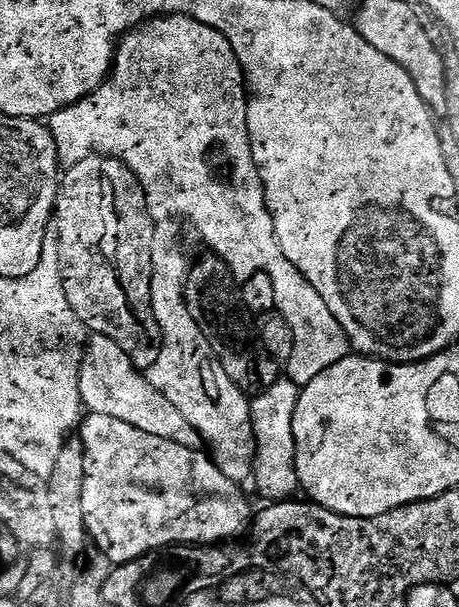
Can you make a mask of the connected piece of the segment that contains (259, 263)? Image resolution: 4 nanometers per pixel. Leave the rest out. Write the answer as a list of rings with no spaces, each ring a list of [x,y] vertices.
[[[157,16],[153,20],[148,20],[146,24],[139,25],[138,28],[127,33],[120,39],[115,54],[115,63],[111,65],[110,73],[106,80],[95,89],[91,95],[81,98],[76,104],[71,104],[67,108],[62,108],[60,112],[54,112],[49,117],[49,127],[53,134],[53,140],[57,142],[57,152],[59,154],[59,163],[64,169],[77,166],[85,158],[94,156],[113,156],[116,160],[121,160],[129,170],[141,182],[141,186],[147,195],[147,205],[151,211],[151,217],[156,222],[163,220],[188,220],[195,227],[195,232],[211,247],[210,251],[214,255],[220,256],[229,267],[232,273],[239,274],[242,268],[247,268],[248,273],[268,272],[273,278],[273,286],[277,290],[277,296],[283,296],[283,304],[287,304],[287,322],[293,330],[293,338],[299,336],[299,344],[293,342],[293,352],[295,354],[295,364],[285,364],[286,375],[291,375],[293,379],[299,380],[300,385],[313,382],[317,374],[321,374],[319,368],[323,371],[329,370],[333,366],[331,360],[335,363],[341,362],[349,355],[349,345],[347,335],[333,318],[329,306],[325,306],[325,298],[307,281],[296,268],[285,258],[281,246],[275,237],[275,220],[271,217],[271,211],[267,208],[267,199],[263,193],[263,183],[259,177],[259,168],[255,165],[253,150],[251,149],[251,139],[249,138],[249,126],[247,125],[247,85],[243,78],[243,67],[237,62],[233,54],[233,46],[225,39],[222,32],[213,30],[201,22],[197,22],[191,16]]]

